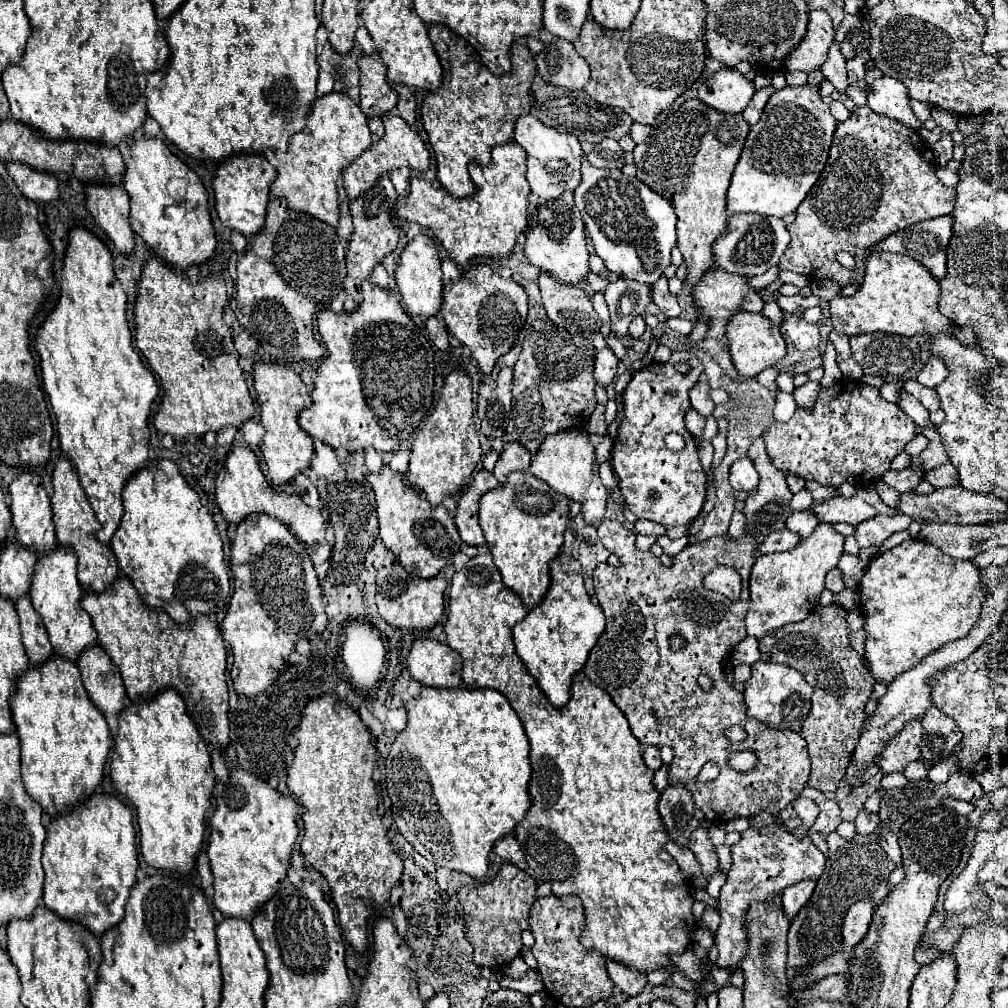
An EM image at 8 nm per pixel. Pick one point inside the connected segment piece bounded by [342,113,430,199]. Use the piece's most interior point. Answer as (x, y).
(401, 146)

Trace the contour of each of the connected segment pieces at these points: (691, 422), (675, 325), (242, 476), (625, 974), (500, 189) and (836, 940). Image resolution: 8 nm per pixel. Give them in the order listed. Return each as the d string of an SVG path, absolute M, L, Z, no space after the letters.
M690 409L690 411L688 411L688 415L686 415L686 427L688 427L688 429L692 429L692 435L694 435L694 437L702 437L704 423L706 423L706 419L698 417L694 409Z
M670 319L668 325L670 325L672 331L676 331L680 335L686 335L686 337L692 333L692 327L694 327L694 323L690 323L686 319Z
M234 445L232 451L228 453L224 465L224 477L222 481L216 483L216 503L224 513L224 517L234 525L238 525L248 513L268 513L272 517L278 517L308 547L308 555L314 565L322 565L330 557L330 545L324 537L326 523L320 515L320 509L306 505L300 495L278 491L276 487L272 487L266 481L264 473L260 471L258 459L250 447Z
M606 959L606 969L608 969L608 975L614 981L614 985L618 985L630 997L638 995L648 981L646 973L630 969L630 967L614 961L614 959Z
M516 141L496 145L490 165L482 167L478 163L470 163L468 171L476 185L476 193L464 199L454 199L446 189L436 189L428 181L414 177L410 181L410 195L396 209L396 215L430 229L458 265L464 265L474 255L506 257L510 255L518 233L528 227L526 207L530 187L524 177L524 163L526 153Z
M830 833L828 835L828 847L830 847L830 853L828 853L828 863L818 879L818 885L810 897L810 901L800 909L800 913L792 919L790 923L790 931L788 931L788 975L796 975L796 971L802 967L802 965L814 965L830 955L834 955L834 951L842 951L842 919L846 915L846 911L862 901L862 899L868 899L872 901L872 905L880 905L888 893L890 893L890 873L896 869L896 865L892 863L892 859L884 853L884 849L876 843L876 833L872 835L856 835L852 841L846 841L844 837L840 837L838 833Z

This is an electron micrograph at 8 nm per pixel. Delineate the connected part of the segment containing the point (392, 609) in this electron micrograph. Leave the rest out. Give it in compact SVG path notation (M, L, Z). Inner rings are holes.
M392 563L380 569L376 577L376 587L378 587L376 591L378 611L392 627L398 627L402 631L432 629L444 615L444 589L446 589L444 573L438 573L434 579L420 579L410 577L400 563Z

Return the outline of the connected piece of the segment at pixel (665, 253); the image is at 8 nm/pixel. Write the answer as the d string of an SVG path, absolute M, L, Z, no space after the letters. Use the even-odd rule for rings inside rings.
M582 153L582 181L574 191L574 201L582 213L584 227L590 233L594 251L604 261L608 271L622 279L632 279L646 285L652 285L660 279L664 269L670 265L670 251L676 245L676 213L670 201L654 193L636 177L622 175L620 169L598 169L590 165L586 153Z

